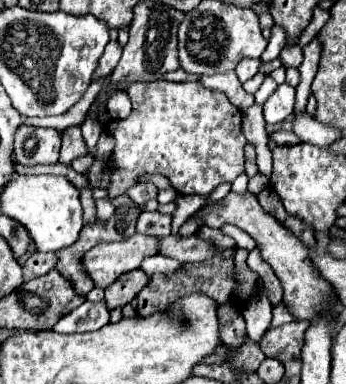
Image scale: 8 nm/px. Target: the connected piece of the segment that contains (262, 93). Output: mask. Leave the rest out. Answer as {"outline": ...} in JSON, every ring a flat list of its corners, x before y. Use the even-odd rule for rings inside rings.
{"outline":[[266,75,266,79,264,79,264,83,262,83,262,87,254,93,254,99,256,99,256,103,266,103,266,99,276,91,276,81,274,79,270,79,268,75]]}

